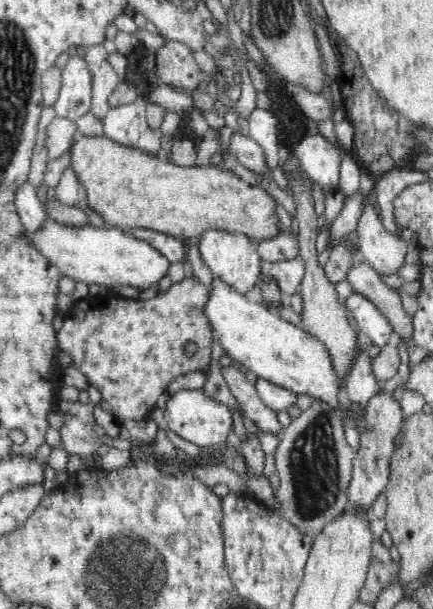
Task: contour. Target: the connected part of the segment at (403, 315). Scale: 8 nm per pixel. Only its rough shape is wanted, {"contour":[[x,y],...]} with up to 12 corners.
{"contour":[[360,260],[347,271],[354,293],[364,295],[414,346],[413,322],[398,290]]}

